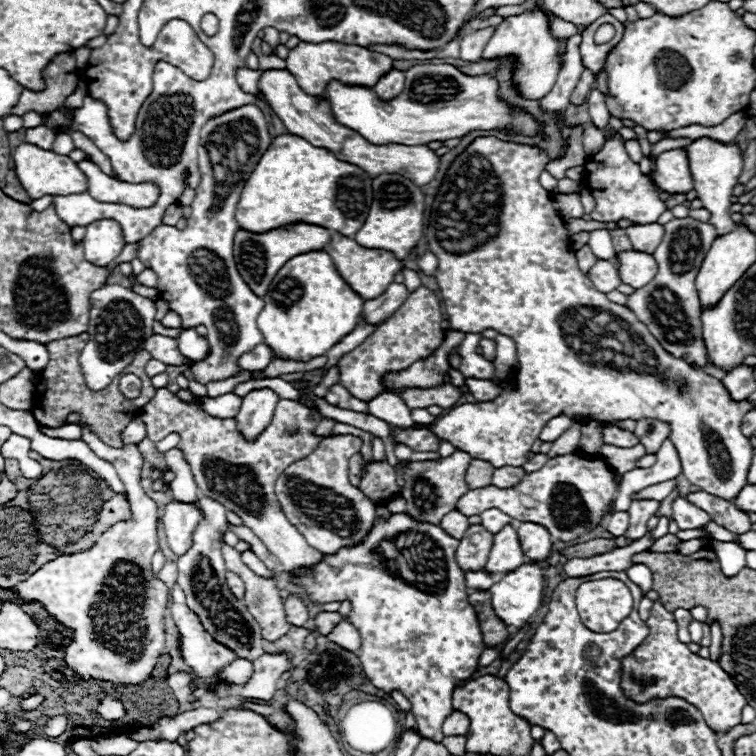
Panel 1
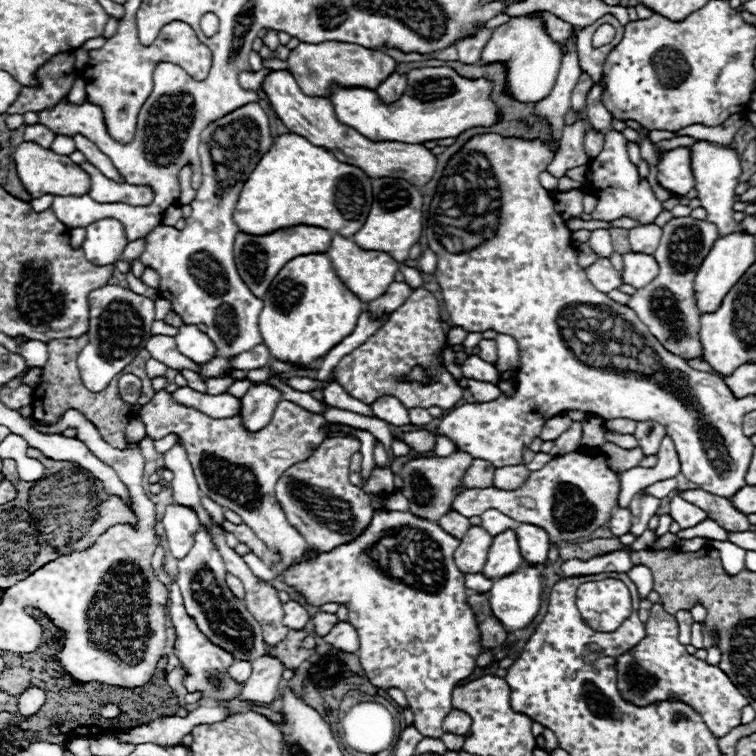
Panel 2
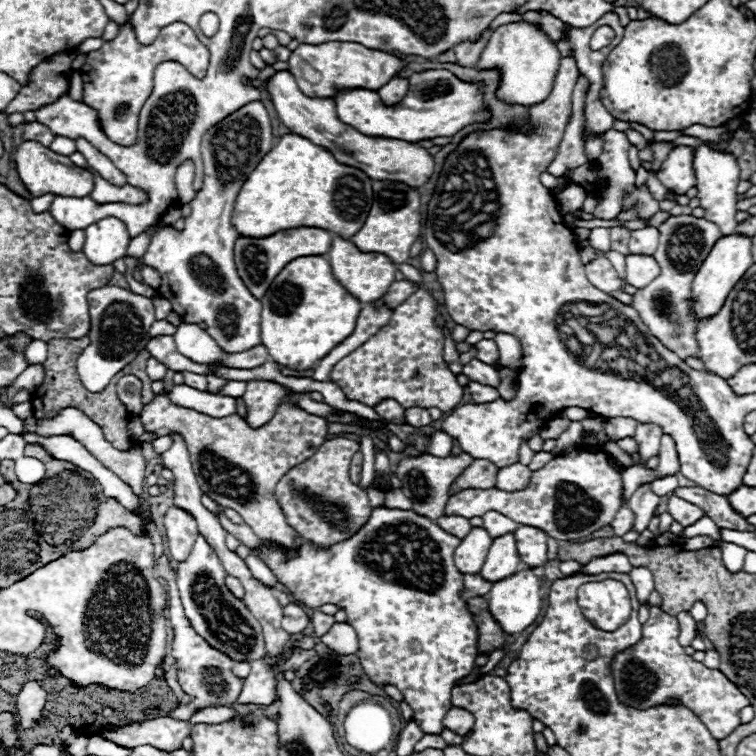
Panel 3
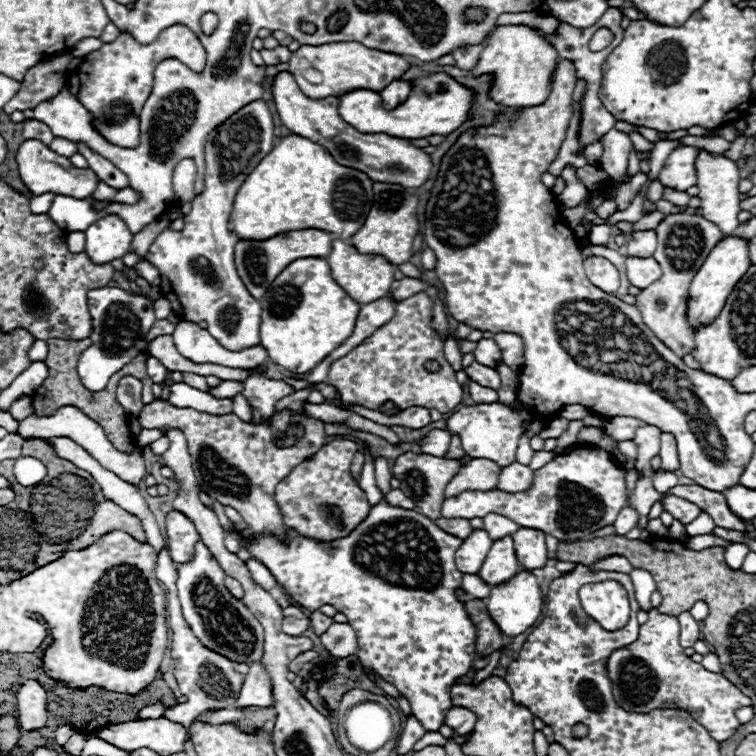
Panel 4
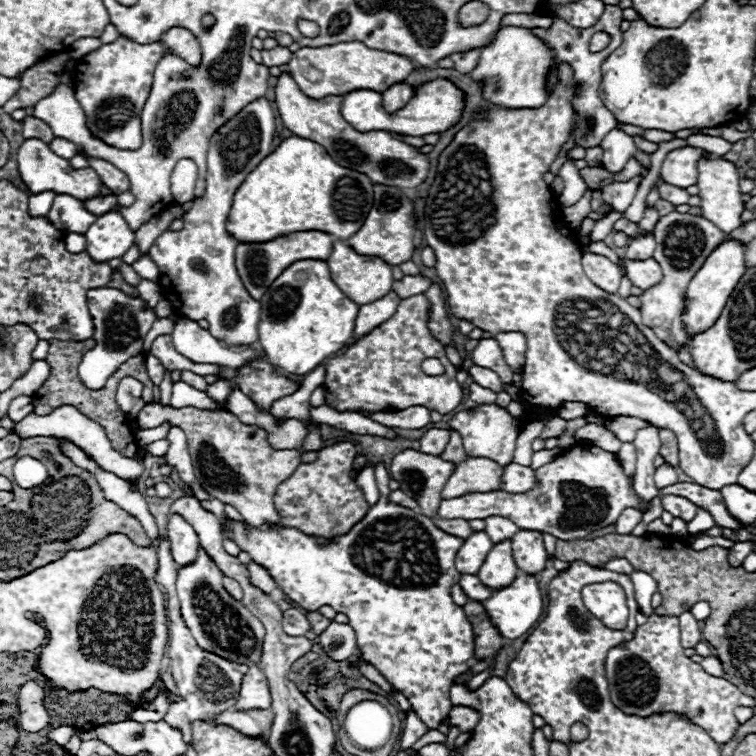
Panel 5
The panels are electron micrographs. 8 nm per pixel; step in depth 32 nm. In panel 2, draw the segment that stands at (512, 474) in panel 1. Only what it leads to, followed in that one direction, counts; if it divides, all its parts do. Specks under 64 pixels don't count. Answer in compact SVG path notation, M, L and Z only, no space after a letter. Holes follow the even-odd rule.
M524 464L504 466L504 468L496 470L494 486L502 488L502 490L516 490L516 488L520 488L526 482L528 476L530 476L530 470Z

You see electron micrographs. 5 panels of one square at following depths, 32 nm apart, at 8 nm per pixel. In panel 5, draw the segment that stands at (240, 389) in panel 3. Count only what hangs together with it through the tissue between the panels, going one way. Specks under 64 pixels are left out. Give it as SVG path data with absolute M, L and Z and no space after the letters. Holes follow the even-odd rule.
M220 380L220 382L216 382L216 384L208 384L206 394L208 394L212 400L222 402L222 400L228 398L228 394L230 394L230 386L228 386L228 382L222 382L222 380Z

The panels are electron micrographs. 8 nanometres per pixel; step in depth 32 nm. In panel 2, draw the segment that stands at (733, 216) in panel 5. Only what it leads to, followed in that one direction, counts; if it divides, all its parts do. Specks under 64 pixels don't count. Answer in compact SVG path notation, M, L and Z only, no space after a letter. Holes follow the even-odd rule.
M698 142L692 148L692 172L696 178L696 190L698 190L698 198L702 202L702 208L706 210L706 220L710 220L712 224L718 226L718 232L722 236L732 234L736 230L736 222L734 222L734 198L736 198L736 184L738 184L738 176L740 176L740 160L736 156L734 150L726 148L726 146L714 146L710 142Z

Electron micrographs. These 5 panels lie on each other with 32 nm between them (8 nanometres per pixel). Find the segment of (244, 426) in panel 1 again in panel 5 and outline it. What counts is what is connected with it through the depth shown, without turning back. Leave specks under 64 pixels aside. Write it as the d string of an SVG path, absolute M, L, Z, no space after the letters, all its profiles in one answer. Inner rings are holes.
M254 360L240 366L234 380L240 390L264 410L270 410L270 402L294 394L300 388L296 380L286 378L266 360Z

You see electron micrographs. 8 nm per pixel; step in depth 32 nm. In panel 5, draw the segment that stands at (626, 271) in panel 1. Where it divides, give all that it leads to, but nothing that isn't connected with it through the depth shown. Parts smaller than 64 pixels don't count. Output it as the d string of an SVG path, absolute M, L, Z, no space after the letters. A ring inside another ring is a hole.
M654 258L650 260L626 260L626 272L634 286L648 290L662 280L662 270Z

